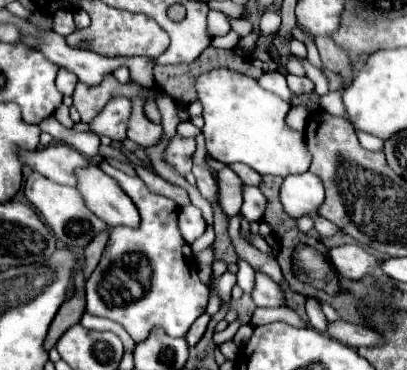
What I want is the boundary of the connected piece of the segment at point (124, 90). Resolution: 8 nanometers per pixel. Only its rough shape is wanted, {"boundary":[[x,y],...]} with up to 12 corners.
{"boundary":[[108,74],[98,86],[78,82],[72,98],[82,122],[104,108],[110,96],[132,98],[132,86]]}

